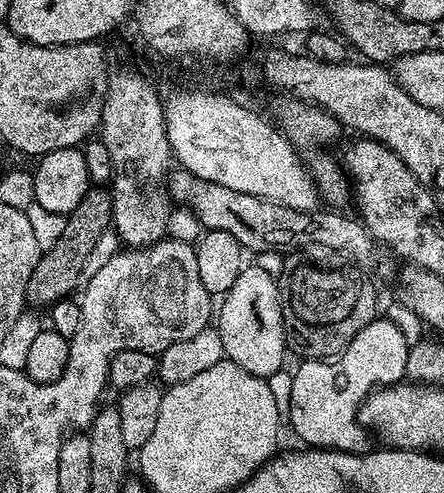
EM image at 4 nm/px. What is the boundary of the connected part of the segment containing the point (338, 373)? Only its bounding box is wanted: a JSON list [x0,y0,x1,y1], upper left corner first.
[290,317,411,454]

